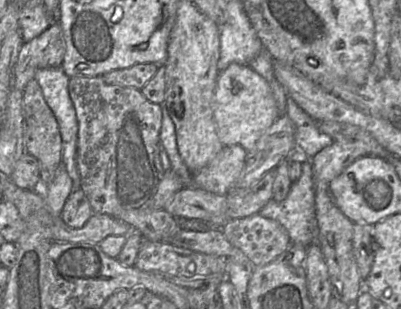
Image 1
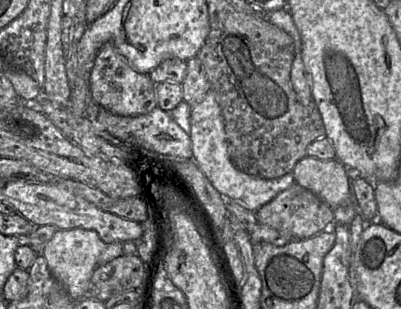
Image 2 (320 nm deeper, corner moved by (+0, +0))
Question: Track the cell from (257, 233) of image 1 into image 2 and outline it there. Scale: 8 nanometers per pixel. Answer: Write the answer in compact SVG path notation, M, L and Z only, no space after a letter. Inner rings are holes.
M294 183L273 200L260 207L255 216L258 223L268 225L280 232L288 232L293 239L313 237L334 225L334 210L311 191Z

